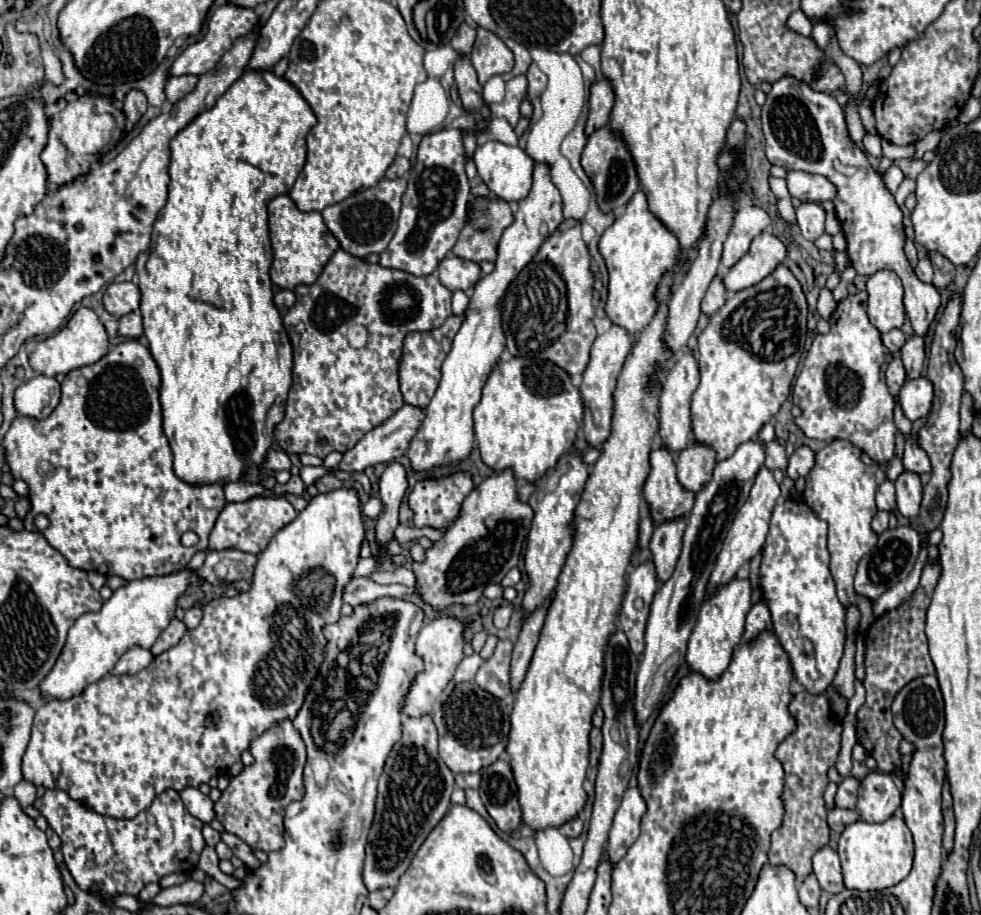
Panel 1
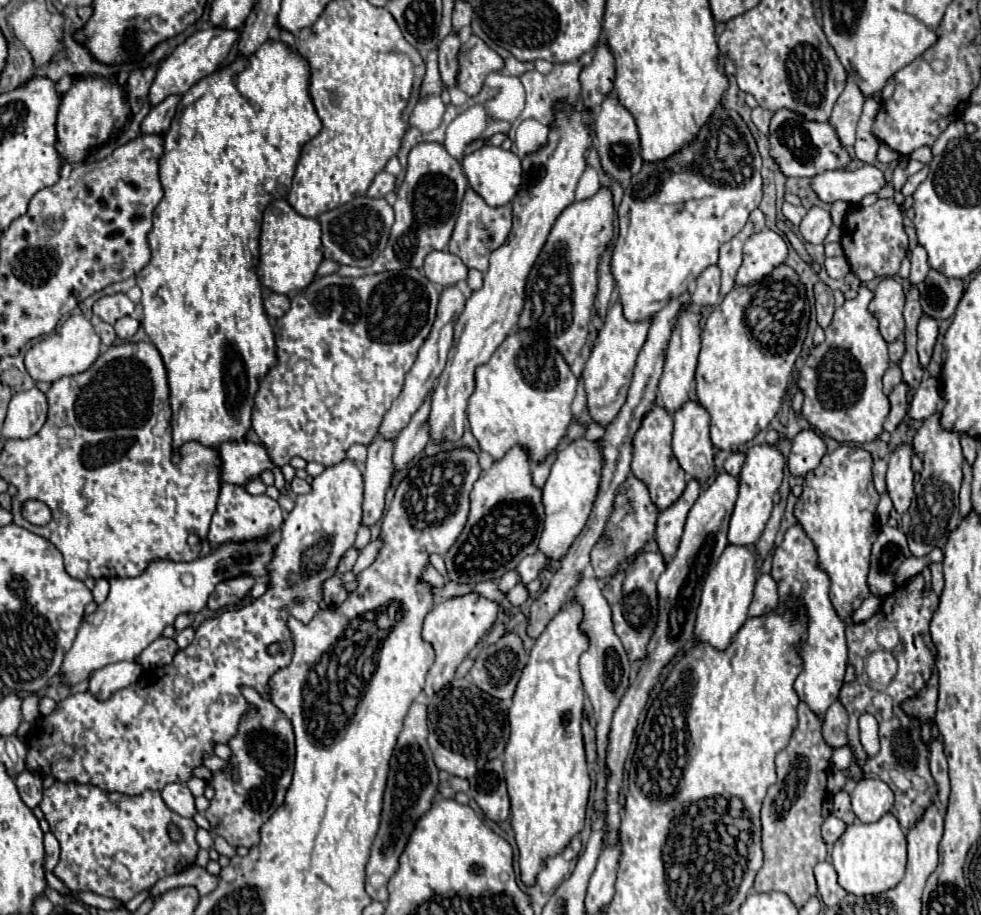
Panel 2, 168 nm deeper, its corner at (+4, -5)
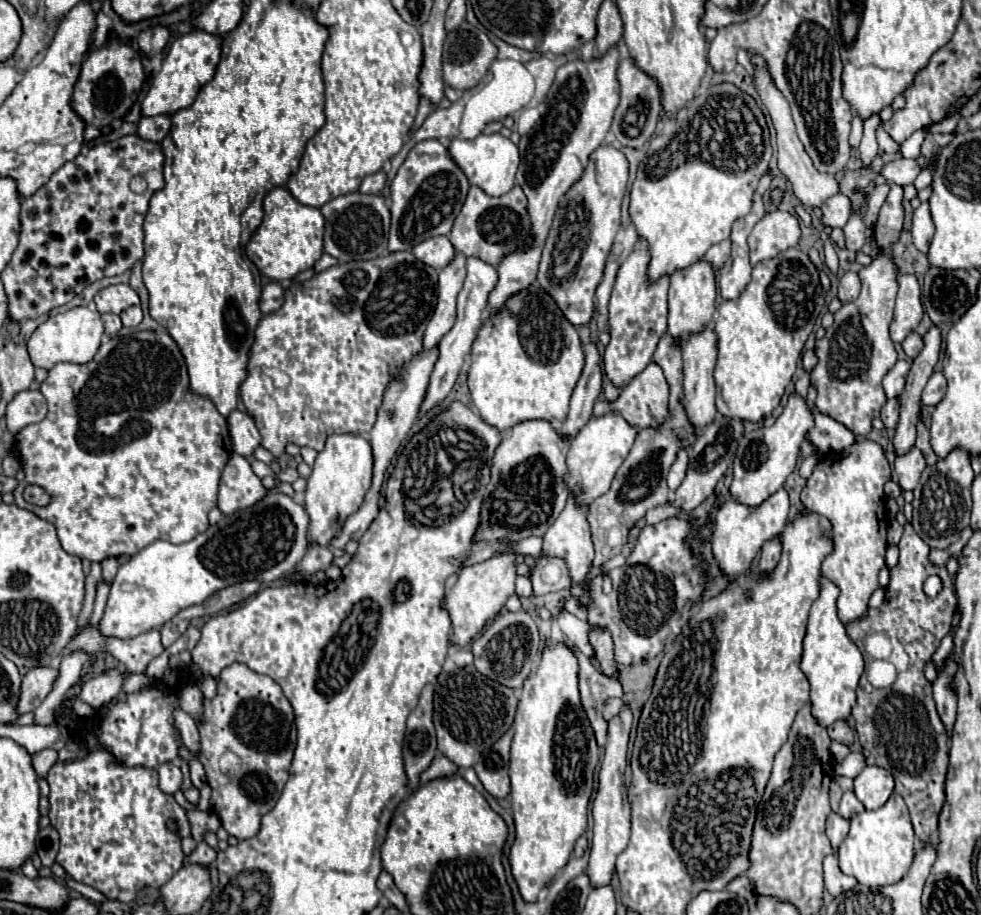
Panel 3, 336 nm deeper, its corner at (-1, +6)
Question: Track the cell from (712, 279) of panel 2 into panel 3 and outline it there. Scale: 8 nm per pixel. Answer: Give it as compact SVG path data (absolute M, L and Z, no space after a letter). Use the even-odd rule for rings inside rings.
M722 240L718 244L714 244L708 252L706 252L706 260L710 260L710 264L714 264L714 268L722 268L722 264L728 260L730 256L730 240Z

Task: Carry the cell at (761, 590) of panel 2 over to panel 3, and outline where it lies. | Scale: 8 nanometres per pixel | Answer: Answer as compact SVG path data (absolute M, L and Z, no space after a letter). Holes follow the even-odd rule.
M774 536L772 540L768 540L764 546L762 546L762 552L760 552L760 562L758 562L758 568L760 568L760 574L766 576L766 572L774 570L774 566L778 564L778 556L782 552L782 542L778 536Z

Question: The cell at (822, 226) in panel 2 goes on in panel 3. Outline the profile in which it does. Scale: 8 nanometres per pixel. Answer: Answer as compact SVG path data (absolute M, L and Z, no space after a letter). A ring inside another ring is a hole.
M836 194L830 200L826 200L826 204L822 204L822 222L832 226L832 228L844 228L848 218L852 216L852 204L850 198L844 194Z

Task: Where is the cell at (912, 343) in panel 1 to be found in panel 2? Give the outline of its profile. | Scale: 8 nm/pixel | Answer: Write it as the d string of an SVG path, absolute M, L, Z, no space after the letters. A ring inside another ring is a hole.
M901 381L889 395L889 401L891 401L891 413L885 421L885 431L893 433L897 429L897 425L903 421L905 413L907 413L907 393L909 393L909 385L905 381Z

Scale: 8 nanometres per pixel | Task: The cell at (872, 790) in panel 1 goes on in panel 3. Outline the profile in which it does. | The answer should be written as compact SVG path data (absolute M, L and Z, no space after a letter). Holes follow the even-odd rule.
M866 766L854 778L854 794L866 806L866 810L880 808L894 792L892 772L878 766Z

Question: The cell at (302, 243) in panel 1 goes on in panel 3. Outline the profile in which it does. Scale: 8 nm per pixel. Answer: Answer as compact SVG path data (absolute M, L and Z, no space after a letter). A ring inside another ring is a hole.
M272 188L264 198L264 218L262 224L252 232L246 254L250 262L270 280L292 280L296 274L314 266L322 256L322 234L324 234L324 216L318 208L304 206L292 198L284 188Z

